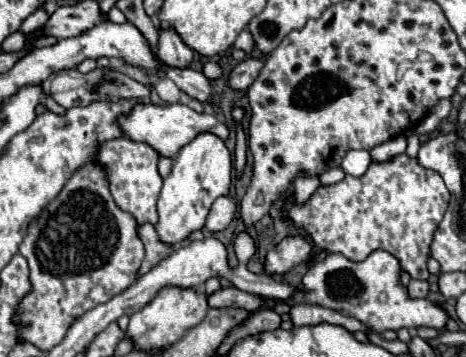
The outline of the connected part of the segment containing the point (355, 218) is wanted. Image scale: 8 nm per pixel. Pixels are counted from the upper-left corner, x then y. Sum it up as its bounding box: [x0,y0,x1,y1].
[286,154,450,280]

